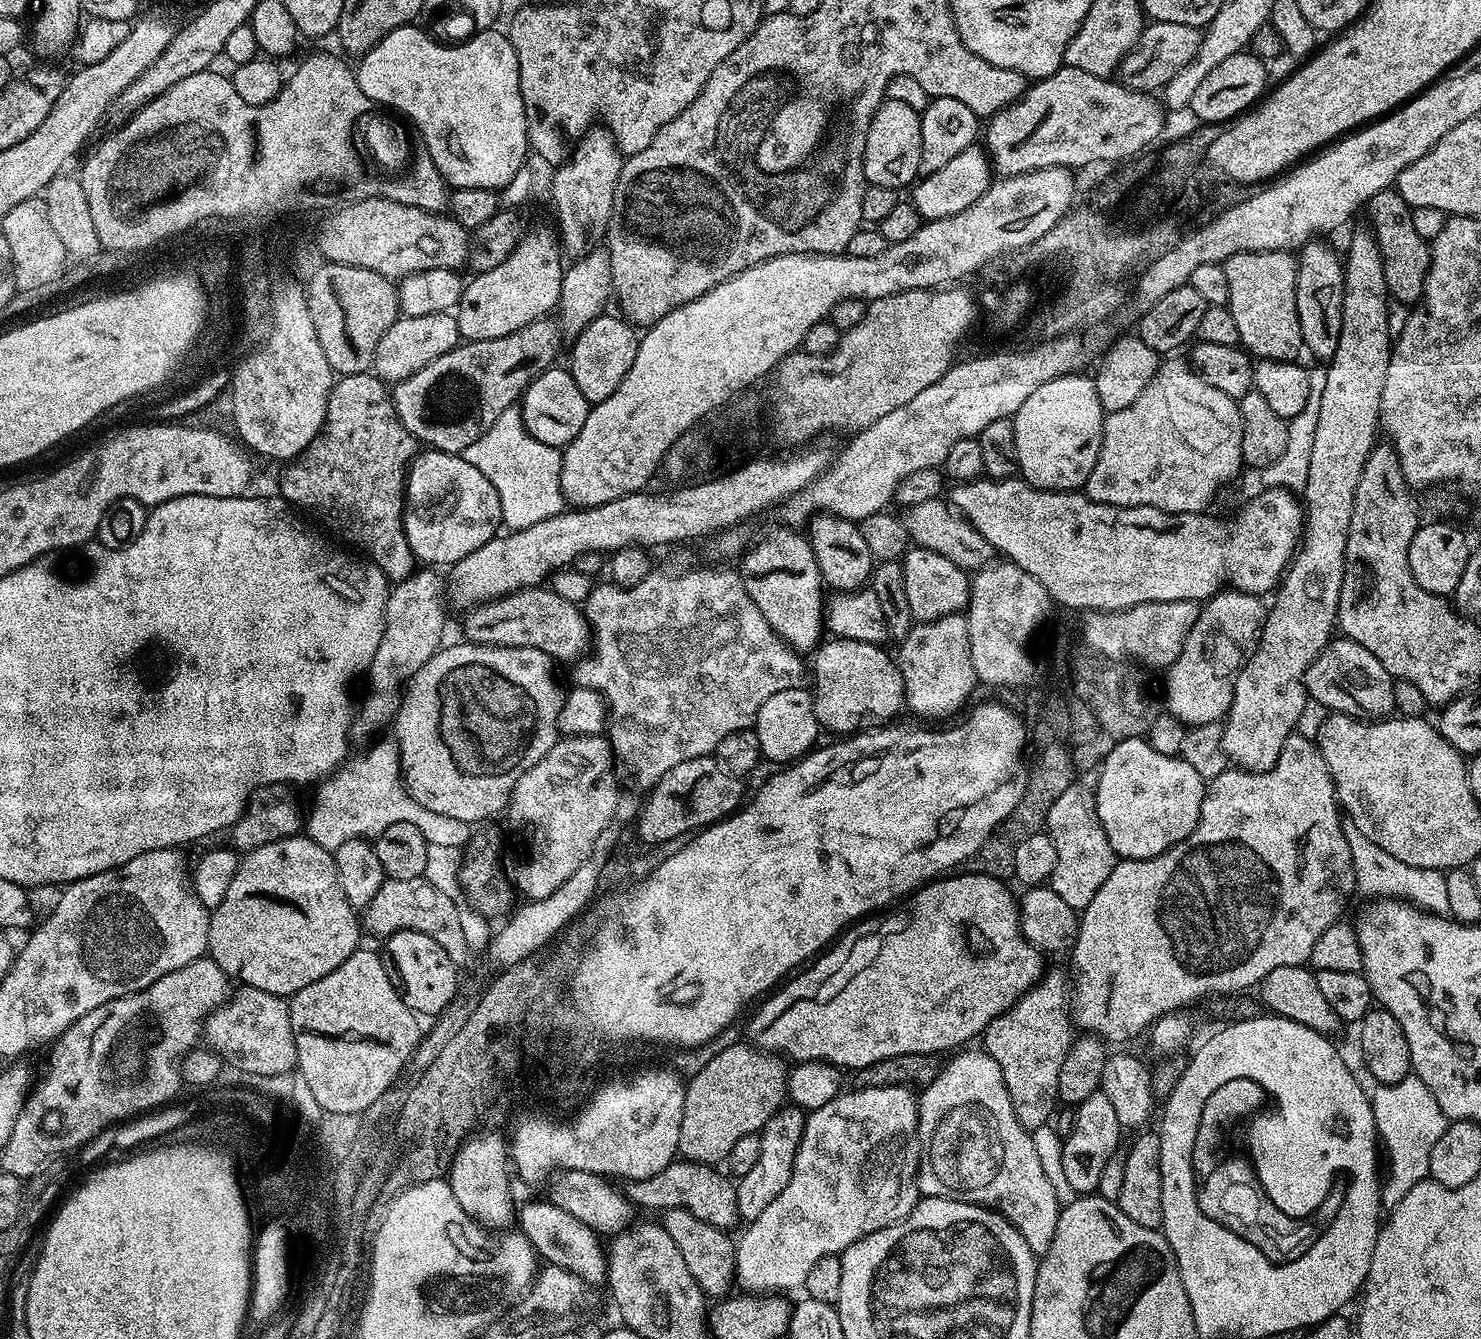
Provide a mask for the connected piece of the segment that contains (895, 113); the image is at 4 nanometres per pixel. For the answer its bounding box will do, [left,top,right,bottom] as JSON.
[864,99,921,190]

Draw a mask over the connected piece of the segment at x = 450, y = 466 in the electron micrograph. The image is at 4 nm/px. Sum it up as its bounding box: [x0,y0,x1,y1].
[404,451,502,566]

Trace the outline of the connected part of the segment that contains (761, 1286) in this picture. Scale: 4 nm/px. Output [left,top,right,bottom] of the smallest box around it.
[735,1084,921,1294]

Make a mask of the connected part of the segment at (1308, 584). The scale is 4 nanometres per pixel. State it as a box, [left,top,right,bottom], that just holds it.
[1222,231,1394,772]

